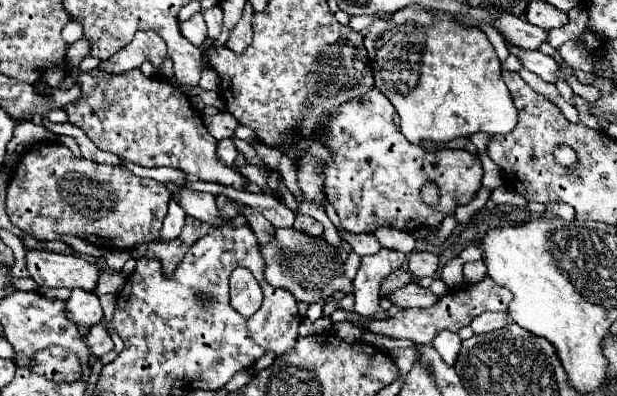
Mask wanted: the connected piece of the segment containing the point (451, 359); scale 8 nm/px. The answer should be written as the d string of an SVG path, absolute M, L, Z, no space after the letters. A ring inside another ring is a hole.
M441 331L441 333L433 339L431 345L435 347L435 351L439 351L439 353L443 355L445 363L455 365L455 359L457 359L457 355L459 355L459 347L461 347L461 337L459 337L457 333Z

